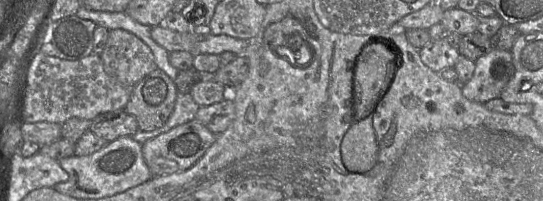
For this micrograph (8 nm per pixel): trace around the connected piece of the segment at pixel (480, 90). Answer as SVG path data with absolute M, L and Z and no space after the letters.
M492 49L475 60L475 64L473 77L465 84L460 84L463 95L479 103L500 98L515 71L511 51Z

